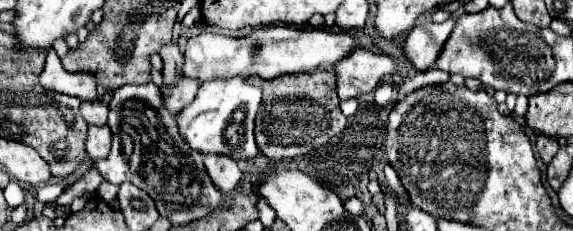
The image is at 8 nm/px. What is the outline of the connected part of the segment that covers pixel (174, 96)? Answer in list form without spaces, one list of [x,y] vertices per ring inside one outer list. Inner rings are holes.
[[[182,77],[180,81],[176,81],[176,85],[168,85],[168,87],[162,85],[162,87],[160,87],[160,95],[162,95],[164,107],[166,107],[172,115],[178,115],[188,103],[192,103],[198,85],[200,85],[198,81],[188,79],[188,77]]]

